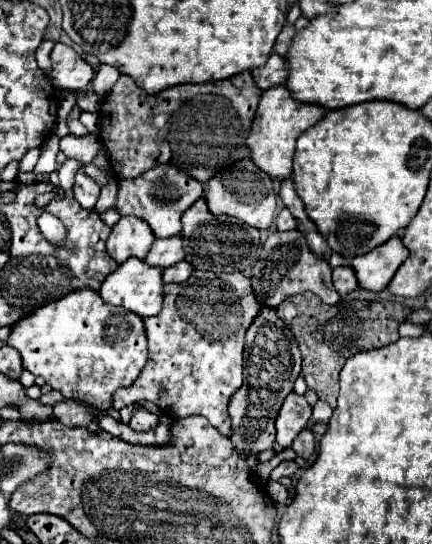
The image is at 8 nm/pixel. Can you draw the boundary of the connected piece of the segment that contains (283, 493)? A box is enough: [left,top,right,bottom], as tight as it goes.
[264,480,289,502]

